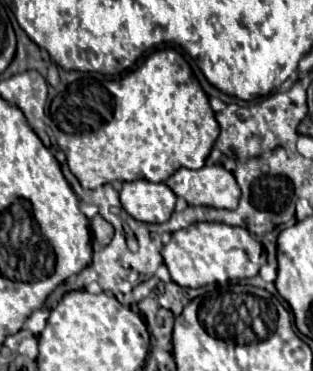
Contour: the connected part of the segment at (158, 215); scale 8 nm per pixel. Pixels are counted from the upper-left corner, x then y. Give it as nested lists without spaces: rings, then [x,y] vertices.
[[[148,180],[124,182],[120,190],[122,208],[138,222],[168,222],[174,212],[176,194],[166,184]]]

